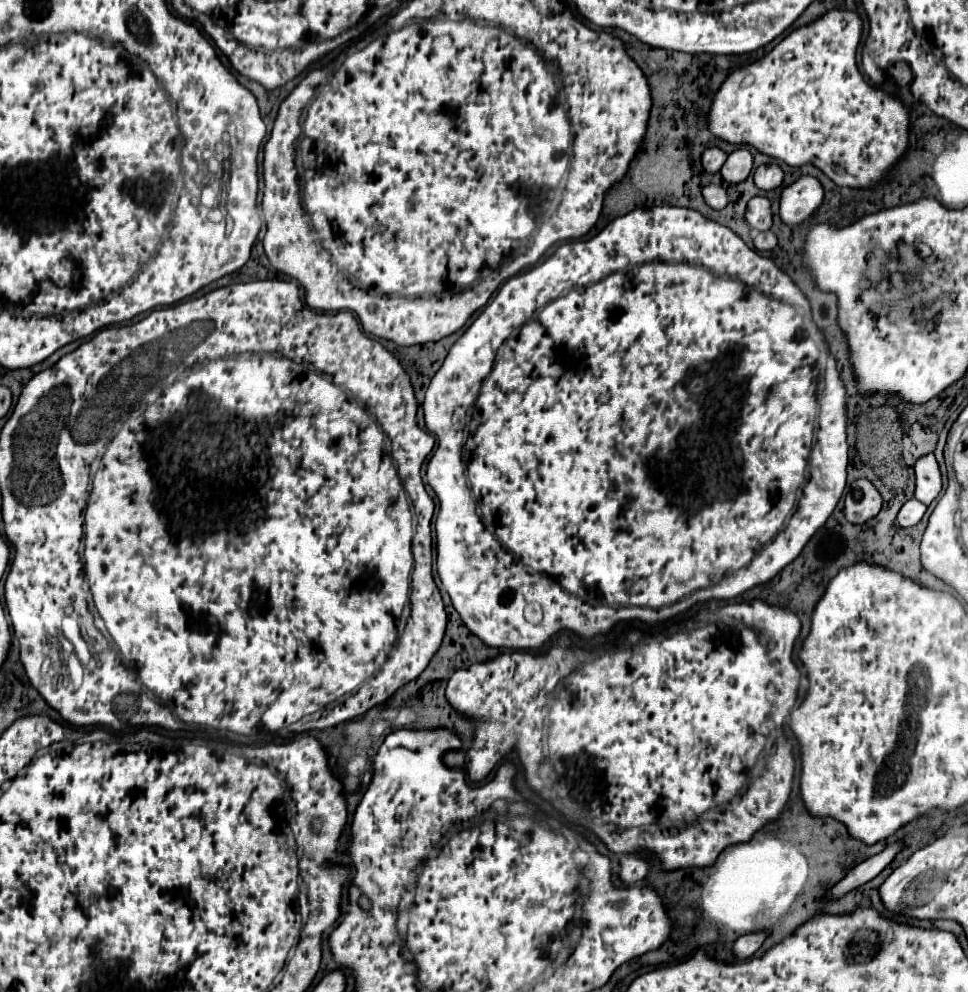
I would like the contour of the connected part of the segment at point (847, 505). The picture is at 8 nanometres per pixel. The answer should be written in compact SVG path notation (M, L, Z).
M868 479L854 481L844 497L844 513L850 523L866 523L876 517L880 507L882 497Z

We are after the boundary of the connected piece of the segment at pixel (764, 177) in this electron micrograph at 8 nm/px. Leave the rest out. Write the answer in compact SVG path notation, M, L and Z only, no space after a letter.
M770 163L770 165L760 165L754 171L754 183L758 189L762 191L770 191L782 185L782 169L778 167L778 163Z

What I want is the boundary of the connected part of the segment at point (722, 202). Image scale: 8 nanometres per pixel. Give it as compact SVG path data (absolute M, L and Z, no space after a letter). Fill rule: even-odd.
M706 185L702 189L702 195L704 195L704 201L712 207L712 209L724 209L728 205L728 195L722 187L718 185Z

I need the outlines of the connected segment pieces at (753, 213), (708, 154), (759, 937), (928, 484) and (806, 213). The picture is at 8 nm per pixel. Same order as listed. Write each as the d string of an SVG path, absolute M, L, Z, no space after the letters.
M756 195L748 201L746 221L756 231L768 231L772 227L772 211L770 201L764 195Z
M710 147L710 149L706 149L702 153L702 165L704 165L704 169L708 173L720 171L720 167L724 165L724 161L726 161L726 153L722 149L718 149L718 147Z
M758 931L758 933L748 933L748 935L742 935L740 939L736 939L734 943L734 955L736 957L752 957L758 947L764 943L764 939L768 937L768 931Z
M932 453L920 457L914 465L914 471L916 471L916 495L914 497L922 501L924 505L930 505L942 489L942 479L940 479L936 457Z
M810 175L798 177L780 193L780 217L788 225L798 225L808 219L822 203L824 191L818 179Z

